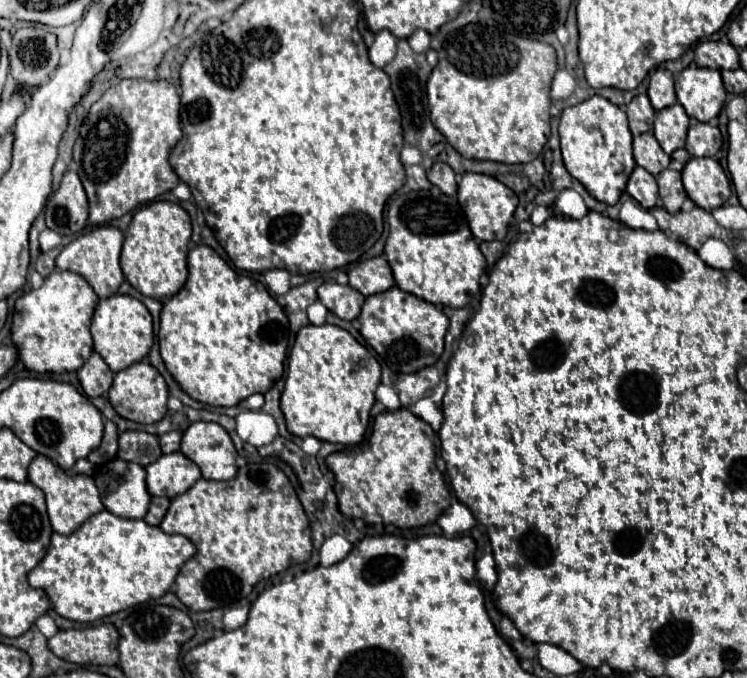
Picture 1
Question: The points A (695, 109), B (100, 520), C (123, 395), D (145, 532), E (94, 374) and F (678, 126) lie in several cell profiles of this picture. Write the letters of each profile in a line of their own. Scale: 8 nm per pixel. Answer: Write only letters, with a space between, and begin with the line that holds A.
A
B D
C
E
F

